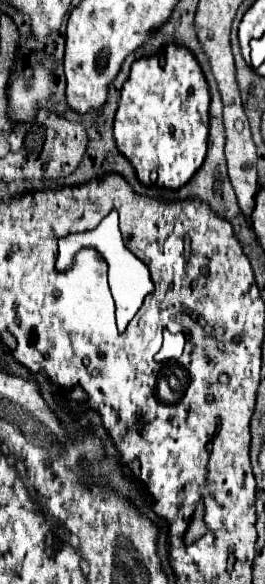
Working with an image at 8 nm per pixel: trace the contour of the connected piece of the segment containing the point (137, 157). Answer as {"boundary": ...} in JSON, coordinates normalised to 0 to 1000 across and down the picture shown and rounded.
{"boundary":[[[653,72],[608,92],[577,92],[577,96],[525,99],[525,103],[502,106],[487,137],[472,140],[472,147],[457,154],[457,175],[449,175],[449,188],[442,188],[442,199],[434,199],[434,243],[442,243],[449,260],[472,264],[494,274],[502,288],[517,291],[517,301],[525,301],[532,315],[555,318],[562,315],[562,298],[592,295],[600,298],[600,305],[592,305],[600,318],[615,318],[615,322],[683,322],[758,288],[758,281],[774,274],[774,260],[781,260],[781,236],[789,236],[789,185],[796,185],[796,161],[789,161],[781,137],[758,123],[751,106],[736,106],[736,96],[721,96],[721,86],[706,86],[706,79],[660,79],[660,72]]]}

